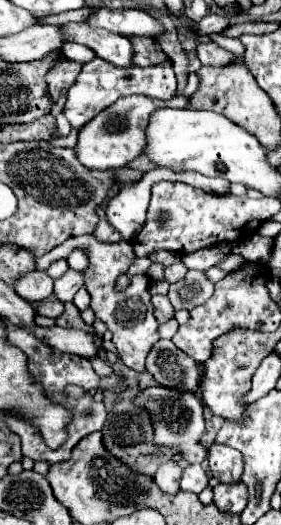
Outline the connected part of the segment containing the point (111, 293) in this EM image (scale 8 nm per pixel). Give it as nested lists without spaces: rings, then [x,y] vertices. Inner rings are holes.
[[[82,234],[82,236],[66,240],[64,244],[56,246],[48,254],[36,258],[36,270],[46,270],[50,266],[50,262],[54,262],[56,258],[68,258],[70,252],[74,252],[74,250],[86,250],[86,254],[88,254],[88,266],[84,270],[84,284],[92,296],[90,308],[106,324],[106,328],[114,334],[112,342],[118,350],[120,360],[136,372],[146,372],[146,366],[144,366],[146,356],[152,350],[154,342],[160,340],[158,322],[154,318],[154,308],[150,302],[150,280],[148,280],[148,276],[132,276],[126,290],[122,290],[122,292],[116,290],[116,280],[128,272],[132,260],[134,260],[132,244],[124,242],[124,240],[100,242],[94,234]]]

